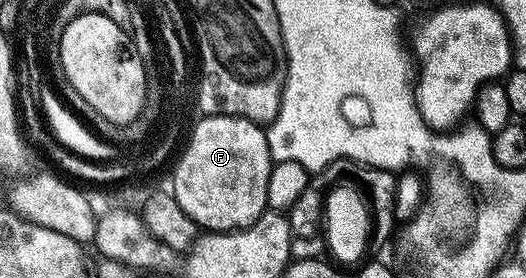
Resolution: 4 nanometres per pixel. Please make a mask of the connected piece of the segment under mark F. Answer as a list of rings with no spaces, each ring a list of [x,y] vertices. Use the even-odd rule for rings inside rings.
[[[208,115],[196,123],[187,149],[189,154],[183,159],[182,166],[172,171],[172,194],[180,209],[184,209],[184,213],[188,213],[188,217],[199,228],[210,233],[240,231],[244,227],[252,226],[262,216],[263,211],[267,210],[266,198],[272,190],[272,160],[265,130],[259,124],[247,119],[237,119],[235,115]]]

